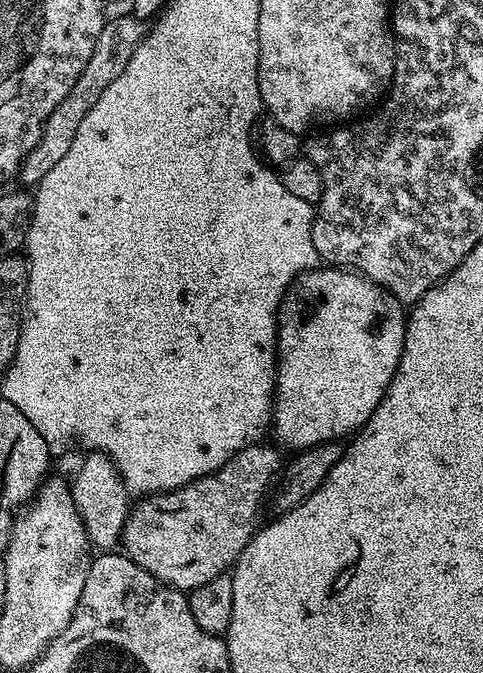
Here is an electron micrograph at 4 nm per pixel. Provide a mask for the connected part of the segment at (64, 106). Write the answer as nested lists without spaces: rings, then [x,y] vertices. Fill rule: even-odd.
[[[131,14],[116,16],[113,20],[111,17],[105,23],[102,34],[98,34],[98,42],[94,42],[94,54],[90,54],[90,62],[86,62],[86,70],[78,74],[78,82],[74,82],[70,94],[66,94],[66,98],[58,102],[58,106],[44,123],[40,140],[24,159],[18,180],[24,184],[32,184],[31,186],[39,185],[40,180],[46,178],[46,174],[50,174],[54,166],[58,166],[58,161],[66,155],[66,150],[70,150],[70,142],[74,142],[74,134],[78,134],[78,126],[82,126],[82,118],[86,118],[94,102],[102,98],[102,90],[106,90],[106,86],[110,86],[110,82],[114,82],[114,78],[118,78],[122,70],[126,70],[134,50],[142,43],[145,35],[145,21],[137,20]]]

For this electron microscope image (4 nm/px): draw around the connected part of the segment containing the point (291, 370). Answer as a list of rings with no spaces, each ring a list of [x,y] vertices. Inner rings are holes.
[[[317,266],[310,272],[303,272],[301,276],[297,276],[292,281],[288,293],[285,294],[284,300],[280,304],[280,310],[276,313],[276,391],[272,405],[274,432],[276,428],[276,436],[281,440],[279,443],[285,449],[288,447],[296,448],[292,450],[303,450],[312,448],[315,444],[343,441],[359,432],[360,427],[370,418],[370,414],[374,414],[374,410],[380,405],[386,394],[388,384],[394,378],[400,356],[404,353],[406,312],[405,309],[400,308],[403,308],[401,301],[397,300],[391,292],[381,290],[375,280],[370,280],[367,276],[344,266]]]

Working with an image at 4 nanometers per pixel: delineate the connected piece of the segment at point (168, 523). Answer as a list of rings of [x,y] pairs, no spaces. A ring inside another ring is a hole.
[[[267,443],[249,444],[234,458],[230,458],[217,472],[198,478],[185,488],[171,488],[169,492],[157,492],[151,496],[137,499],[131,505],[128,519],[122,531],[122,552],[138,566],[142,566],[154,578],[172,588],[191,590],[227,573],[235,565],[245,546],[251,542],[258,531],[256,515],[264,495],[273,491],[282,472],[279,447],[267,448]]]

